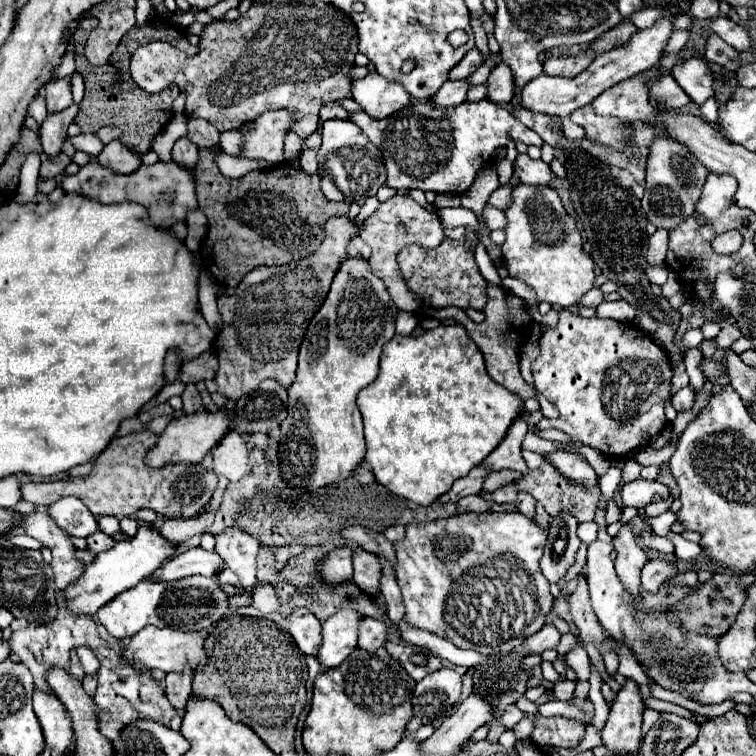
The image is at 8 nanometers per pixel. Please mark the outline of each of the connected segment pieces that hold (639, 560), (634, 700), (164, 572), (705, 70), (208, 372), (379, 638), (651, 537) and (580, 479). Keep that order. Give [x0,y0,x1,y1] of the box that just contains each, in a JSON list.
[[614,522,646,596],[602,680,644,754],[160,548,224,582],[672,58,716,106],[180,350,218,384],[358,618,388,652],[640,532,674,554],[546,450,598,488]]

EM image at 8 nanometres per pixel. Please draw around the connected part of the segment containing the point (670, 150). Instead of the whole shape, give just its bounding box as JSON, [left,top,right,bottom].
[642,134,708,228]

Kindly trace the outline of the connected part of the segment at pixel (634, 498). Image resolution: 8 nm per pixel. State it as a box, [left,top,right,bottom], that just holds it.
[622,480,670,508]

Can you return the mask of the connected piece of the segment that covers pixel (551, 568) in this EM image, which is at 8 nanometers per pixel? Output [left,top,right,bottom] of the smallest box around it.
[540,514,580,584]

